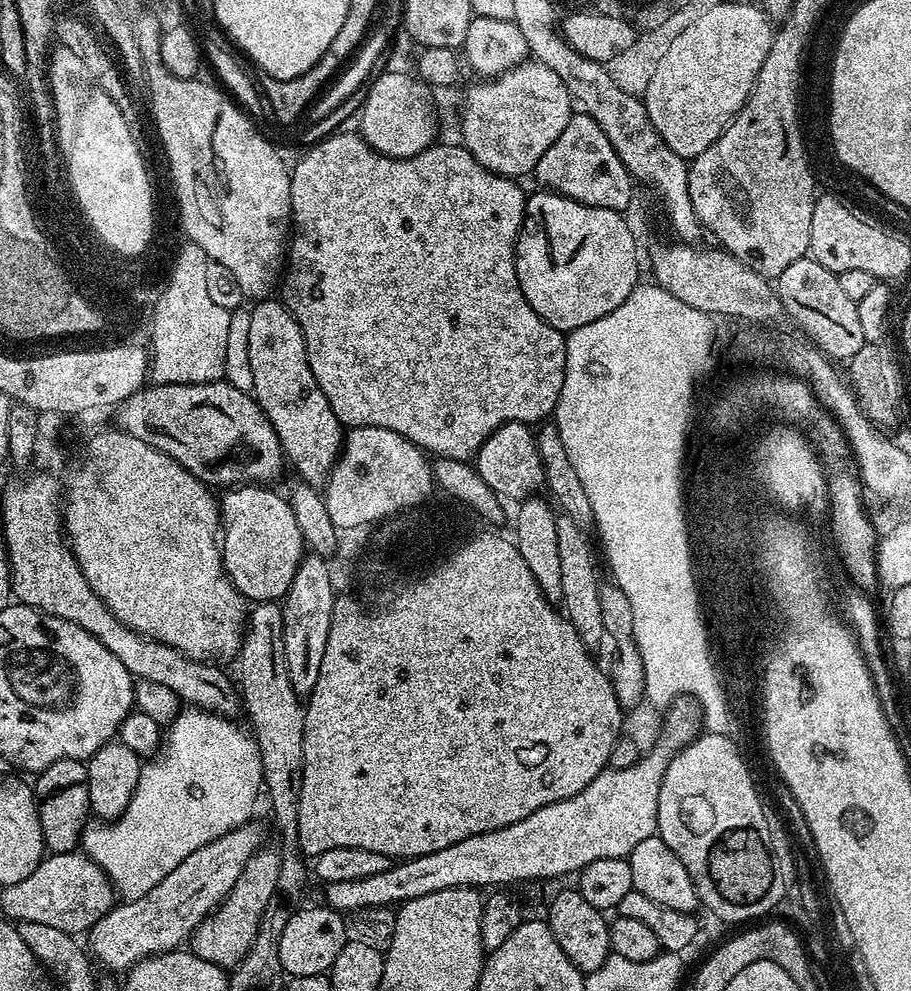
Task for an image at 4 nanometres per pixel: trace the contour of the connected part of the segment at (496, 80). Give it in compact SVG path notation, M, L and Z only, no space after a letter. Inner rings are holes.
M531 58L524 63L514 66L499 76L484 78L481 84L472 84L464 92L464 101L460 104L460 136L463 147L486 170L496 172L499 176L521 178L535 173L538 158L554 146L558 134L566 130L566 122L574 115L574 101L572 95L562 86L562 78L550 70L550 66L540 64Z

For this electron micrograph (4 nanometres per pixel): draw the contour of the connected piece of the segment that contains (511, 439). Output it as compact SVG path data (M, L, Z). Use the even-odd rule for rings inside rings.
M510 422L494 430L476 451L474 467L482 482L486 482L486 486L490 486L490 490L494 490L505 501L523 502L545 487L542 458L538 454L536 438L533 429L526 424Z

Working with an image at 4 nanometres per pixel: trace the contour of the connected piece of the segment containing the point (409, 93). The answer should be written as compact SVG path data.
M384 70L380 74L371 81L372 89L371 84L367 89L368 97L360 112L359 135L374 151L399 160L432 147L437 143L436 131L440 128L433 89L413 73L394 74Z

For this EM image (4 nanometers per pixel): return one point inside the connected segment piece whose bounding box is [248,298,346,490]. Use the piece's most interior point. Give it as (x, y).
(311, 435)

